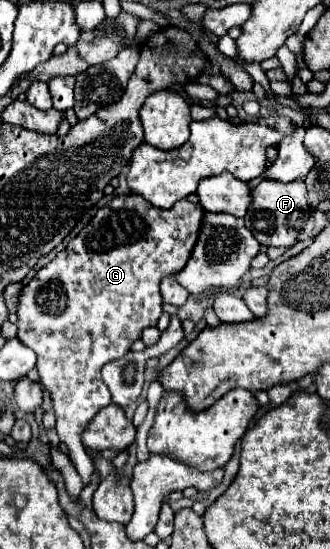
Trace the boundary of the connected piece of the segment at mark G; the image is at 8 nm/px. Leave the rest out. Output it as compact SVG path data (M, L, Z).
M134 193L118 195L106 207L98 209L96 217L66 245L64 251L60 251L46 267L42 267L28 285L24 285L18 297L18 339L38 355L36 369L40 373L40 385L44 385L50 393L54 413L58 417L56 433L70 449L70 459L84 485L90 485L94 465L82 447L80 433L102 407L112 403L110 391L102 383L100 369L104 363L120 359L124 353L128 353L132 343L142 337L142 331L158 323L162 315L162 295L158 289L160 279L186 267L196 245L202 213L202 205L190 203L188 199L174 203L170 209L160 209Z

